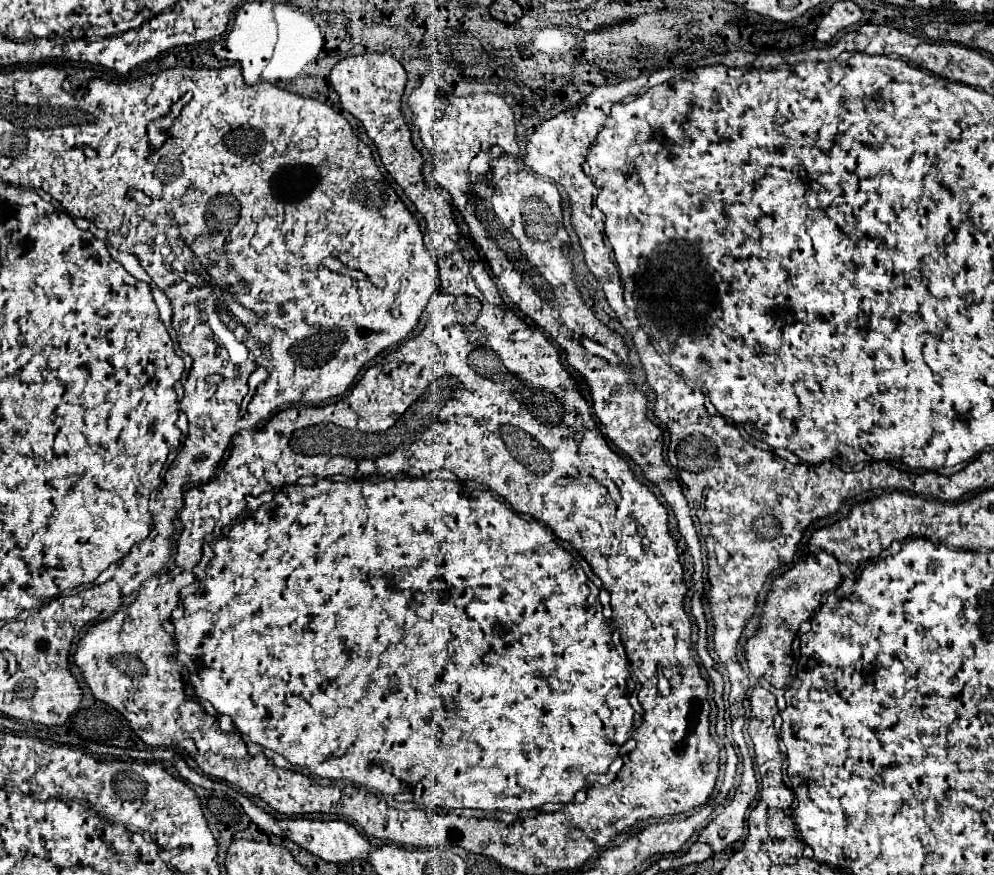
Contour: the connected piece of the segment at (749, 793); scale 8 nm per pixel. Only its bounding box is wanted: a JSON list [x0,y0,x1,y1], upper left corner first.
[699,758,757,852]

